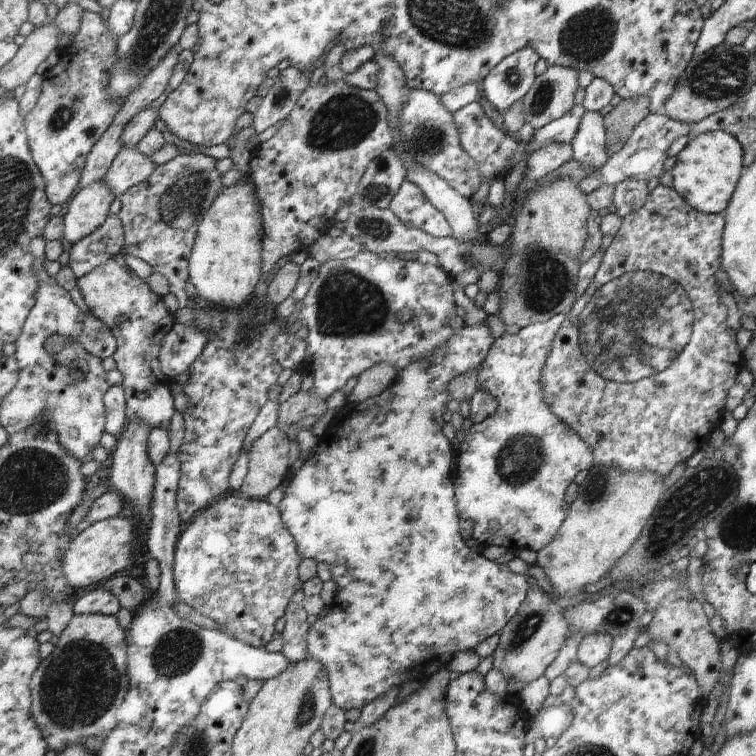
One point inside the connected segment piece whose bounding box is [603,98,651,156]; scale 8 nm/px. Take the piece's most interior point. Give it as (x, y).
(621, 121)

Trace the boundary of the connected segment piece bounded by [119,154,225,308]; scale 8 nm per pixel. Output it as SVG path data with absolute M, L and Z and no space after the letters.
M179 154L179 158L159 166L149 180L133 186L119 198L123 204L119 220L125 228L125 252L149 264L155 274L165 276L181 308L195 304L185 288L191 280L191 256L197 246L197 232L201 230L205 214L213 210L213 204L225 190L217 162L219 160L205 154Z

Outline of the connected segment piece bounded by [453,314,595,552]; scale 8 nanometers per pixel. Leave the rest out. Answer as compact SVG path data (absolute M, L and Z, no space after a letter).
M559 314L541 324L531 324L521 328L517 334L495 336L479 372L477 372L477 390L491 394L497 402L497 412L481 424L473 424L465 432L465 440L459 444L459 460L455 466L455 506L461 520L469 520L473 526L473 540L477 546L505 546L511 552L521 548L531 548L539 552L545 548L557 534L563 524L569 504L563 500L565 488L573 482L579 470L595 468L591 448L561 422L543 400L541 370L545 366L547 354L551 350L553 338L561 328L567 314Z

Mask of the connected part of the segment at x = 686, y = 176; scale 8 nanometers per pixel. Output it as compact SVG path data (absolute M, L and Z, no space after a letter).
M727 132L699 134L697 138L691 138L691 142L677 154L677 160L671 168L673 174L671 186L697 212L723 214L741 178L741 168L743 168L743 150L741 144L735 140L735 136Z

